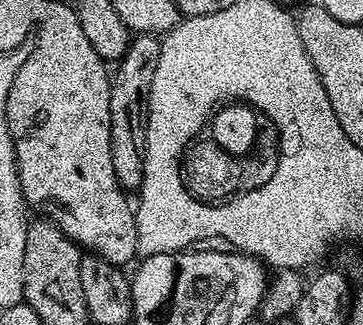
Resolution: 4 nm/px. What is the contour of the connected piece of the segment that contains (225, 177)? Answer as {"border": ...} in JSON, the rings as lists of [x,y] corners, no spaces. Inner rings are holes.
{"border":[[[234,96],[232,100],[223,100],[217,107],[211,108],[211,112],[207,112],[200,135],[183,140],[179,156],[175,156],[175,176],[179,176],[179,188],[183,188],[183,193],[190,200],[212,208],[236,204],[238,200],[243,200],[243,196],[251,196],[251,192],[267,188],[267,184],[275,180],[279,164],[283,164],[283,128],[275,128],[271,112],[267,112],[267,108],[259,108],[255,100]],[[227,108],[247,108],[247,112],[255,116],[255,133],[258,137],[251,138],[251,148],[247,148],[247,152],[231,152],[231,148],[223,148],[223,144],[213,138],[215,120],[219,120],[219,112],[227,112]]]}

